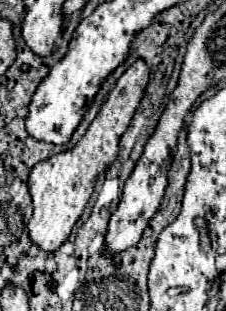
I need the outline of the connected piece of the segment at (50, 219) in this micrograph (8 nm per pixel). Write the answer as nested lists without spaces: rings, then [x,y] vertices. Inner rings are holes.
[[[137,59],[133,65],[125,69],[119,77],[115,87],[109,91],[107,99],[103,101],[97,117],[87,127],[85,135],[77,141],[77,145],[69,151],[57,153],[45,161],[39,161],[29,171],[29,193],[33,199],[33,215],[27,223],[29,239],[41,247],[43,251],[51,253],[57,251],[71,233],[71,227],[81,217],[99,173],[107,171],[107,167],[117,159],[119,153],[119,137],[131,123],[135,109],[145,93],[149,81],[149,67],[143,59]]]

